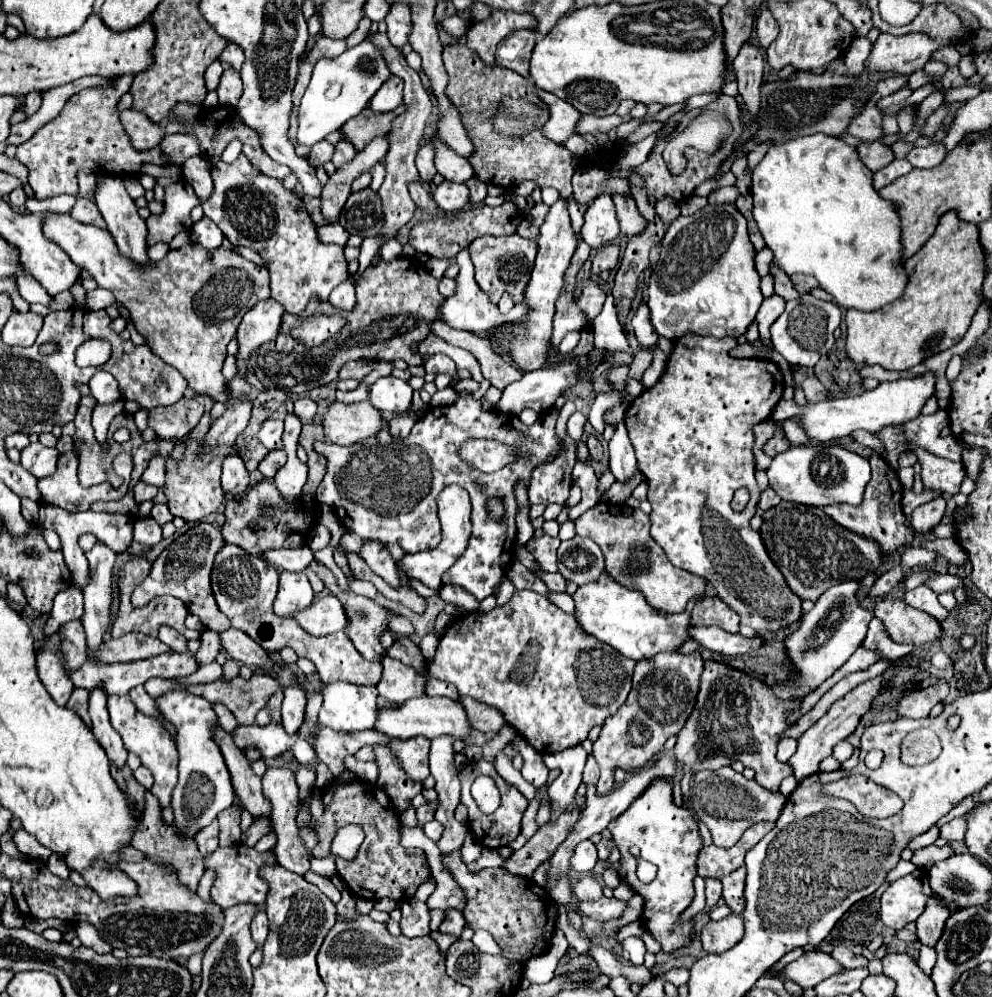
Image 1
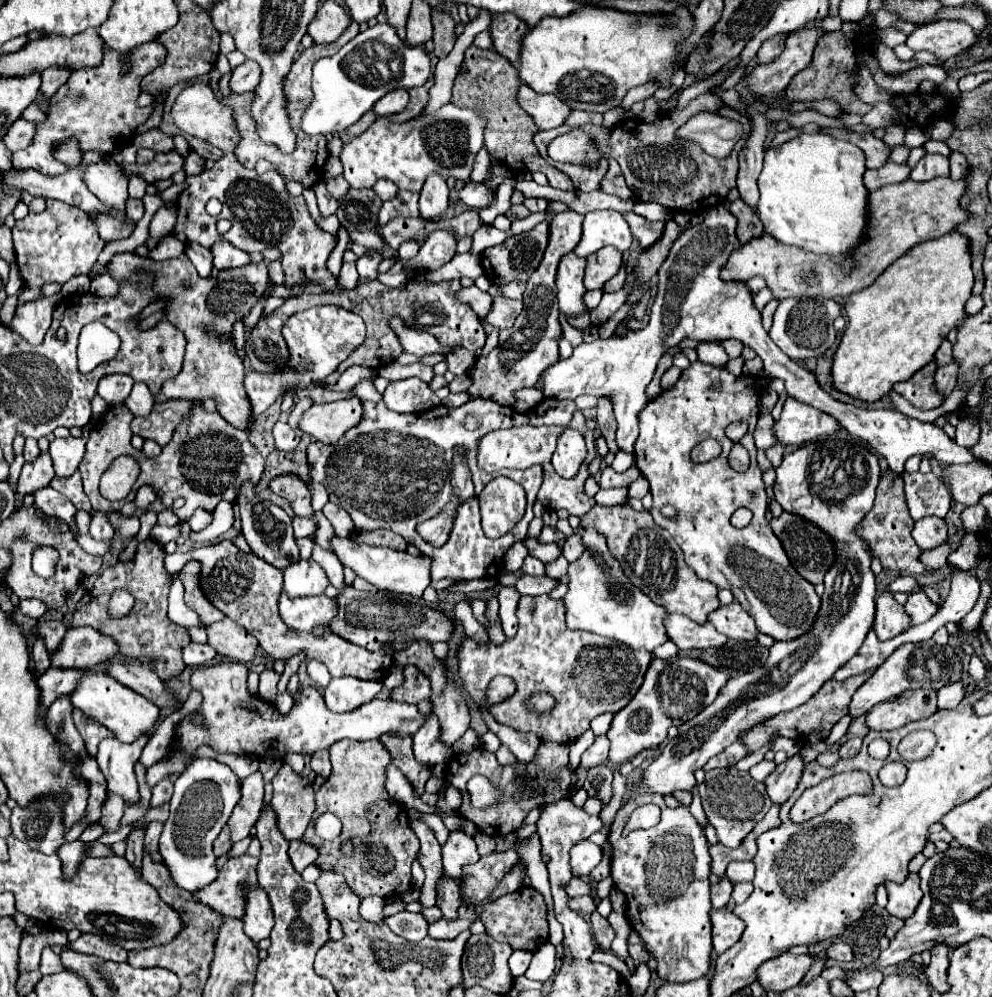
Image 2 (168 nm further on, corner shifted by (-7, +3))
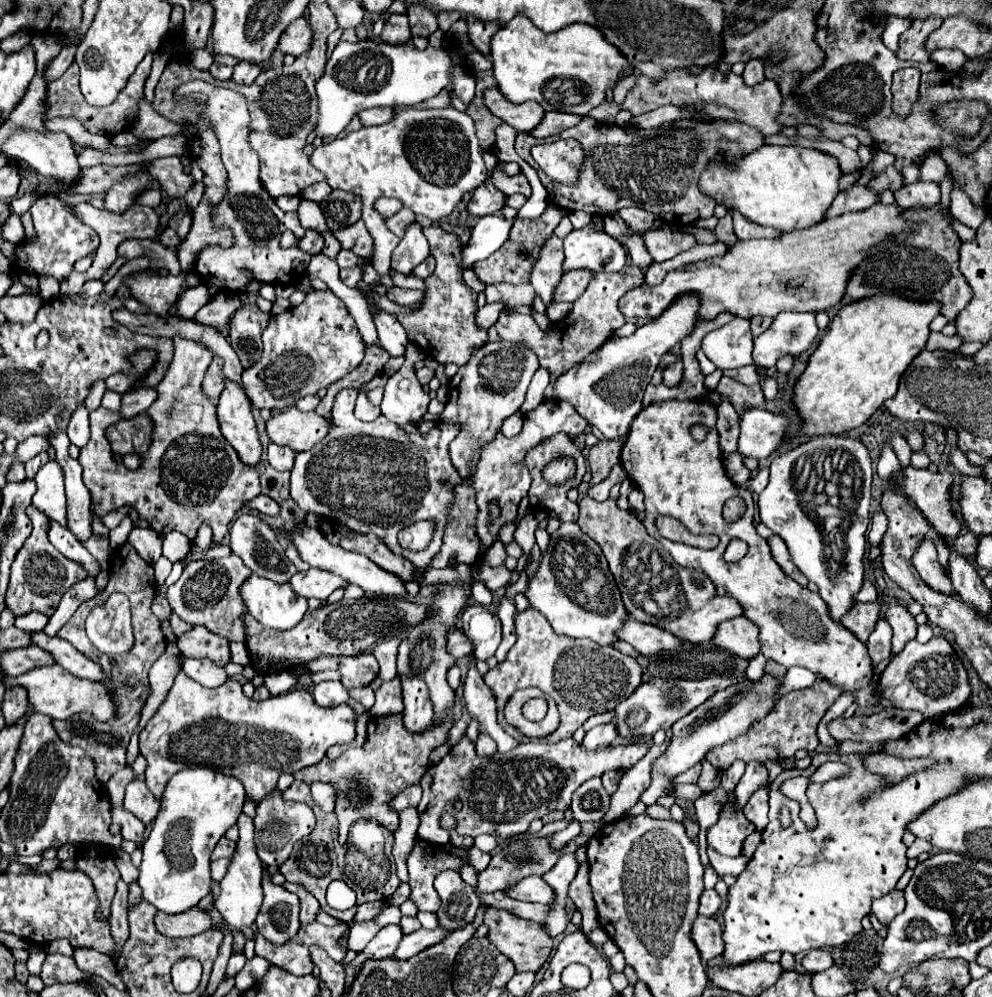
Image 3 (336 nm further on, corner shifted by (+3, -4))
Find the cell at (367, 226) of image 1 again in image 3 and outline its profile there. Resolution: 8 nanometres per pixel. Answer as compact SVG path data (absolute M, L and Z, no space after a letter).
M333 190L321 202L321 210L331 232L347 228L361 220L361 208L361 198L343 190Z

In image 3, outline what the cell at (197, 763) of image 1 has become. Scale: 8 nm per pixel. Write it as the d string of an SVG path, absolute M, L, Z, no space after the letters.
M193 768L185 772L177 772L165 786L161 798L161 810L153 822L153 830L143 844L143 862L139 868L139 886L143 888L143 898L147 898L153 906L167 914L179 914L199 904L203 896L211 890L211 868L209 856L217 844L217 840L231 828L243 808L245 790L239 780L233 776L225 776L223 772L213 772L207 768Z

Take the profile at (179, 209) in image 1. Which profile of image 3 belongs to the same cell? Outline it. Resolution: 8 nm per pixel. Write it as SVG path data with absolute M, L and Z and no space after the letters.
M191 80L181 84L175 90L177 98L189 96L189 94L207 94L207 104L205 112L201 114L203 120L211 124L211 128L217 134L217 140L221 144L221 160L227 168L227 190L225 196L219 204L211 208L213 224L221 228L229 228L233 232L233 246L223 248L223 246L207 246L197 254L197 264L195 270L205 278L207 284L215 284L221 290L227 292L239 292L241 290L241 268L249 268L257 280L265 280L269 284L293 284L301 280L307 272L311 254L299 250L299 248L289 248L283 250L279 246L279 238L285 230L293 230L297 236L303 236L305 230L299 222L297 212L283 212L277 204L275 198L269 196L269 192L263 188L259 180L259 160L257 154L249 148L247 144L247 134L249 134L249 112L247 112L247 102L239 92L213 86L201 80Z

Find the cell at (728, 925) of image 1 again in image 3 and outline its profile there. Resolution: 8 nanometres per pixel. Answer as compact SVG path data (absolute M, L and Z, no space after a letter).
M697 916L691 936L701 952L703 962L709 962L711 958L717 958L723 954L723 948L725 948L723 932L721 932L721 926L717 924L715 918Z

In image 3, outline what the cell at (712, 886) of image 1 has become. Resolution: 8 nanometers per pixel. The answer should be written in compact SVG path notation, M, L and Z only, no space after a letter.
M703 890L701 894L701 902L699 902L699 914L701 916L713 916L721 906L721 896L717 894L717 890Z

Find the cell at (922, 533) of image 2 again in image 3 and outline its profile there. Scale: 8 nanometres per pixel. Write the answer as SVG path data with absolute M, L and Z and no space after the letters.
M925 538L925 540L917 546L911 562L913 562L913 566L917 568L919 576L925 580L925 584L929 584L933 590L941 590L941 592L945 592L945 594L955 594L949 576L943 572L943 568L941 568L939 562L937 562L937 550L935 550L933 540Z

